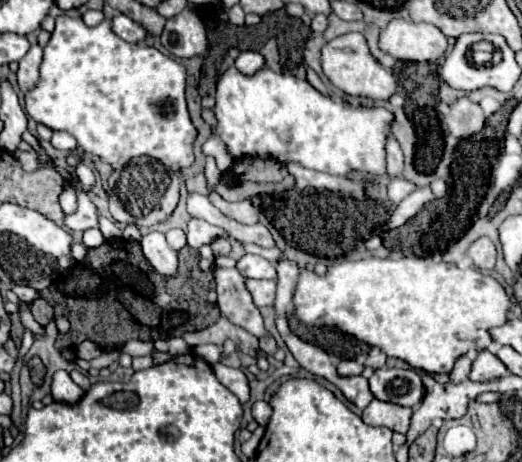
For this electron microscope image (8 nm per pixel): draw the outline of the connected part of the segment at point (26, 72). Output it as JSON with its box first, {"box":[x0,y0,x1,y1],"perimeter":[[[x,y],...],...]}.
{"box":[18,44,42,94],"perimeter":[[[34,44],[28,50],[28,54],[20,60],[20,68],[18,68],[18,86],[24,94],[30,92],[38,84],[40,64],[42,64],[42,48],[38,44]]]}

